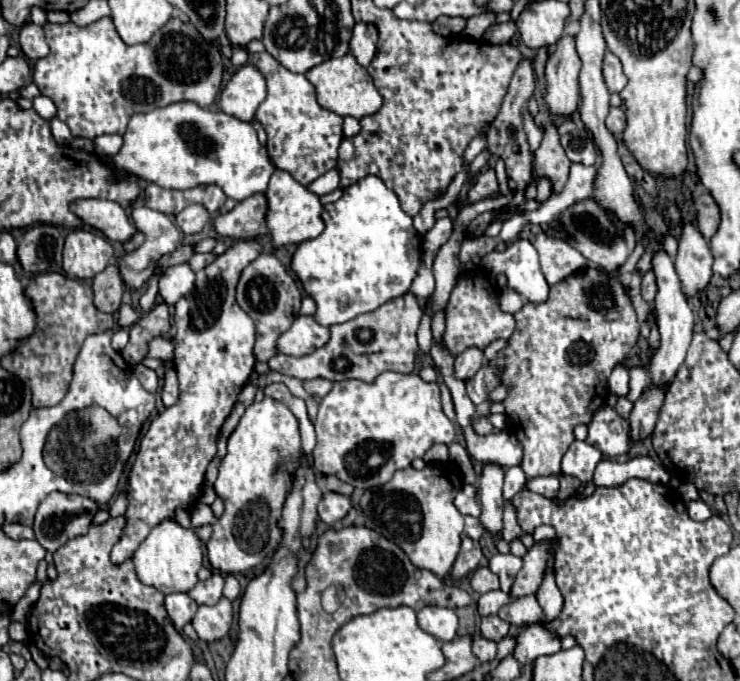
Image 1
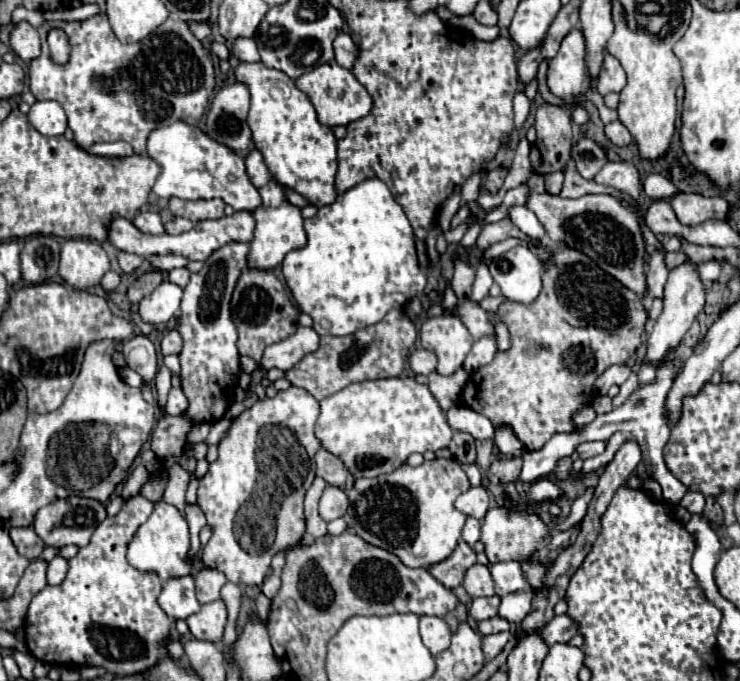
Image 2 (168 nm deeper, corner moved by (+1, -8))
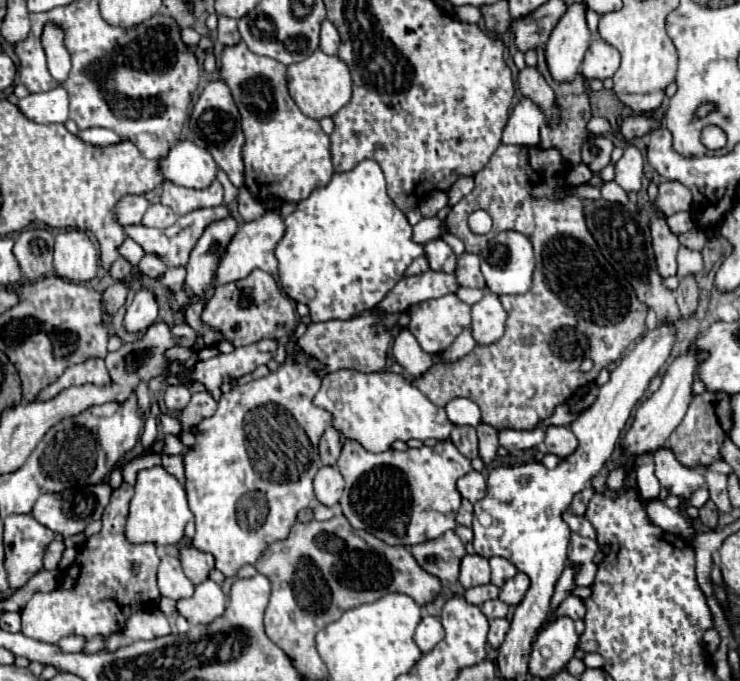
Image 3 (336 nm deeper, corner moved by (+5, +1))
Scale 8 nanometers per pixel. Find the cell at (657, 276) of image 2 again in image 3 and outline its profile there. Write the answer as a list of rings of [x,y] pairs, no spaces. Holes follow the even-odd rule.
[[[659,216],[651,222],[651,236],[653,236],[653,250],[657,258],[657,268],[663,278],[677,274],[677,248],[679,240],[669,230],[667,218]]]

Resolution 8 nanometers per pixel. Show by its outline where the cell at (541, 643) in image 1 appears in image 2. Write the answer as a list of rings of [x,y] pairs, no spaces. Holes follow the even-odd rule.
[[[555,615],[551,623],[541,631],[543,641],[551,647],[555,643],[569,643],[573,635],[577,635],[577,623],[571,621],[567,615]]]

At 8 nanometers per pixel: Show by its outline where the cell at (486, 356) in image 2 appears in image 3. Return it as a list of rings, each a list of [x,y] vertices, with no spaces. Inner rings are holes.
[[[487,292],[473,306],[471,318],[473,318],[473,338],[477,340],[477,344],[493,344],[505,332],[507,312],[503,310],[499,296],[493,292]]]

